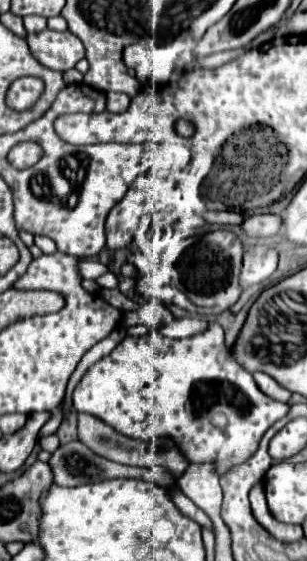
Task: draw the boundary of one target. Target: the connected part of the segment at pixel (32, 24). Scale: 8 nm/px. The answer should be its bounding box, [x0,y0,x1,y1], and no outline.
[24,16,46,34]

